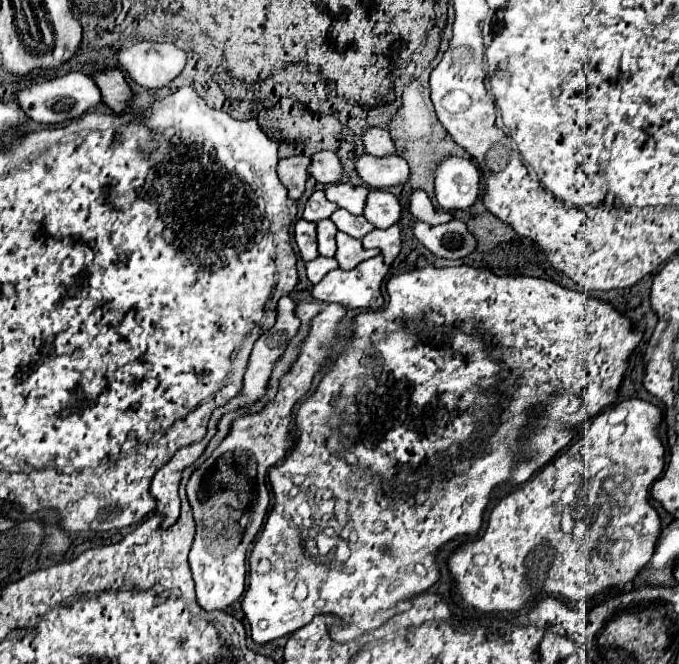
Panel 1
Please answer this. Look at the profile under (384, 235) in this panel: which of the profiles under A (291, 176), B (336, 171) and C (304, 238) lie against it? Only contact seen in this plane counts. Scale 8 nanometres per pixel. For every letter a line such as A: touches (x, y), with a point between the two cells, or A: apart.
A: apart
B: apart
C: apart

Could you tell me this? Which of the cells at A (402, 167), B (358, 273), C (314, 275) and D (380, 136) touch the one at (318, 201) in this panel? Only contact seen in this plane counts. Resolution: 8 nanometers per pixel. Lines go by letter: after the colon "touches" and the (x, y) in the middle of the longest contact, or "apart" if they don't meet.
A: apart
B: apart
C: apart
D: apart

